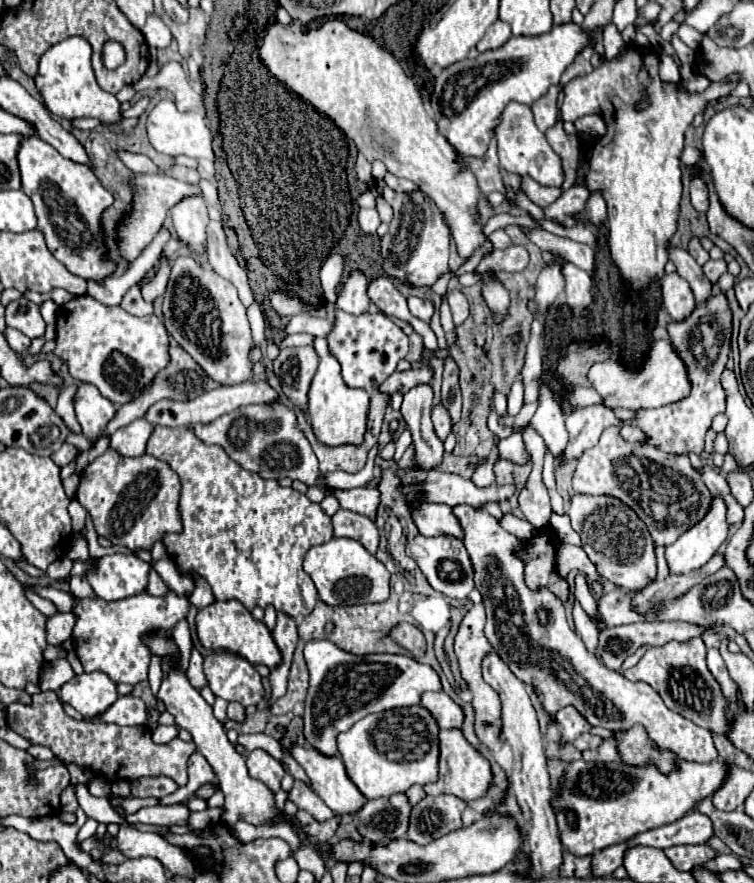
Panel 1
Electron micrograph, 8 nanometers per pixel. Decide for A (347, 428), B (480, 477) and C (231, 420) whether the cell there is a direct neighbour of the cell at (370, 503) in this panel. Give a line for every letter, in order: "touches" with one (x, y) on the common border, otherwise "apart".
A: apart
B: apart
C: touches (346, 488)

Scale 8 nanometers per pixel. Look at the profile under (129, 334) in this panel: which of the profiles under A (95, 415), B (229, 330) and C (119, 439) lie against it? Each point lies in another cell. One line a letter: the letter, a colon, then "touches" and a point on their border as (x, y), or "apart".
A: touches (99, 392)
B: touches (165, 325)
C: apart

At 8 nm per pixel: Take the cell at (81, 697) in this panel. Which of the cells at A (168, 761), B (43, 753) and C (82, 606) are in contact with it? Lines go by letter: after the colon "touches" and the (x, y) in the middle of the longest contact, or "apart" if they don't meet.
A: touches (59, 697)
B: apart
C: touches (102, 673)

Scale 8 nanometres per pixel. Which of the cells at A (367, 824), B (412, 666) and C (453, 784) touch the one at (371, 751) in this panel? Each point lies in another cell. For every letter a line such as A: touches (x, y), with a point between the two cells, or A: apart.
A: touches (385, 796)
B: touches (370, 714)
C: touches (437, 760)

